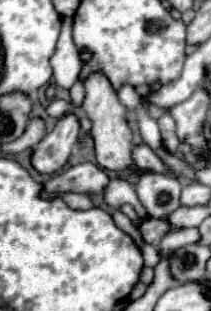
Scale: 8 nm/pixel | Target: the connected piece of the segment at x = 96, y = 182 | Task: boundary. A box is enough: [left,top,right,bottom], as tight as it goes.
[42,163,108,199]

